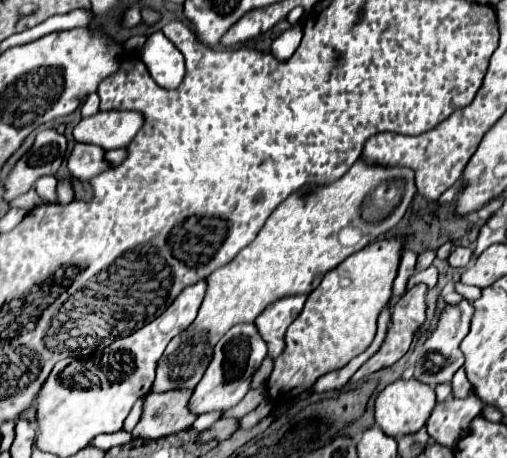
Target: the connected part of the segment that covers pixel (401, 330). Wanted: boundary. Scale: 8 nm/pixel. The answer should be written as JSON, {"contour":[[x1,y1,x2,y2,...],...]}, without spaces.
{"contour":[[417,284,403,298,397,300,391,314,391,326,381,348,351,376,351,384,367,378,379,368,395,364,411,346,415,330,425,322,425,284]]}

